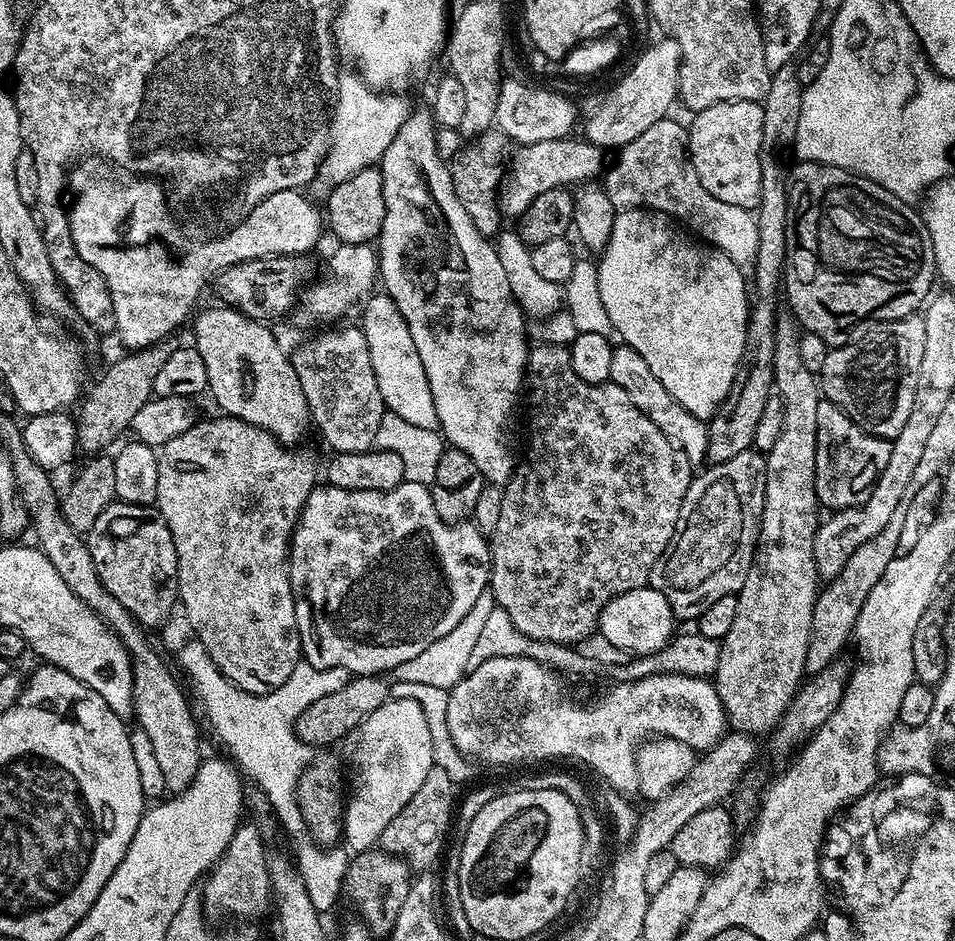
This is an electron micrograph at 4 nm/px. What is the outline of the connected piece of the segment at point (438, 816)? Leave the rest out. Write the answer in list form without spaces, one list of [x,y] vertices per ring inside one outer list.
[[[433,766],[430,774],[426,774],[425,780],[422,781],[422,786],[418,786],[414,798],[410,798],[410,802],[406,802],[401,812],[386,825],[386,830],[382,830],[379,847],[391,856],[404,857],[413,873],[427,873],[428,867],[435,860],[437,863],[441,859],[450,829],[453,827],[454,809],[458,804],[456,790],[457,785],[453,783],[450,775],[446,774],[445,770]]]

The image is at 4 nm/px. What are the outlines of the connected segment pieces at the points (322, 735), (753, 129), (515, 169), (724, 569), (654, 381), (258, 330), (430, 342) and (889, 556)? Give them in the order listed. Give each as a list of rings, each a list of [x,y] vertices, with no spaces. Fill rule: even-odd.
[[[353,675],[349,682],[341,683],[340,689],[334,694],[326,694],[326,698],[318,698],[318,702],[310,702],[306,710],[296,719],[296,736],[303,744],[313,750],[324,748],[327,744],[339,745],[363,720],[378,706],[382,706],[389,699],[389,681],[383,675],[361,676]]]
[[[731,100],[706,106],[706,110],[691,117],[688,128],[688,157],[698,174],[698,182],[730,206],[742,206],[749,210],[760,207],[762,194],[762,170],[760,147],[762,146],[763,103],[754,100]]]
[[[565,138],[550,142],[534,142],[519,145],[511,153],[504,181],[500,184],[499,209],[505,217],[519,218],[534,202],[534,198],[555,188],[568,188],[581,183],[580,172],[584,172],[592,164],[592,159],[598,156],[598,149],[587,142]]]
[[[749,450],[730,458],[730,462],[705,467],[701,476],[700,473],[693,475],[692,484],[686,490],[686,498],[682,502],[682,510],[678,510],[674,534],[648,575],[648,584],[654,590],[666,594],[666,602],[670,602],[670,610],[677,621],[699,621],[703,612],[714,606],[718,598],[736,596],[742,590],[742,582],[746,582],[746,574],[750,574],[756,553],[756,536],[760,532],[764,509],[767,465],[765,453]]]
[[[623,342],[617,343],[612,349],[608,380],[622,386],[622,390],[626,390],[626,394],[630,394],[630,402],[634,402],[634,406],[638,406],[638,410],[642,410],[642,414],[646,414],[646,418],[650,418],[650,422],[654,422],[654,426],[658,426],[658,430],[662,430],[662,434],[666,434],[666,438],[670,438],[677,448],[681,448],[693,466],[705,463],[708,455],[707,423],[694,418],[694,414],[690,414],[690,410],[678,406],[678,402],[674,402],[674,398],[670,398],[666,386],[662,386],[662,382],[658,382],[658,378],[654,378],[650,366],[646,366],[646,362],[642,359],[642,354],[638,354],[638,350],[634,350]]]
[[[219,306],[195,317],[196,325],[192,332],[196,335],[194,347],[202,354],[202,362],[206,366],[208,379],[207,391],[212,392],[219,411],[225,416],[233,416],[242,422],[250,422],[250,426],[258,426],[276,437],[278,443],[285,446],[299,445],[299,440],[310,432],[310,417],[306,394],[302,394],[302,382],[298,382],[298,374],[294,370],[289,353],[284,353],[282,345],[276,341],[274,333],[268,329],[267,323],[252,320],[237,308]]]
[[[413,111],[407,122],[398,130],[390,146],[386,146],[384,156],[378,165],[382,174],[382,198],[386,202],[386,218],[382,222],[382,230],[378,237],[378,255],[380,258],[379,283],[384,284],[383,291],[398,306],[398,314],[410,326],[410,338],[414,338],[414,347],[418,350],[418,358],[422,358],[422,370],[426,370],[426,382],[430,382],[430,394],[434,394],[434,410],[438,410],[439,431],[443,439],[451,447],[457,448],[463,454],[468,454],[471,461],[484,475],[489,485],[503,486],[512,477],[518,467],[516,452],[512,449],[512,415],[516,412],[516,399],[521,399],[522,389],[526,384],[526,369],[530,351],[530,337],[526,331],[526,315],[520,308],[519,302],[513,299],[510,285],[506,280],[505,269],[496,253],[495,243],[489,237],[483,236],[476,229],[470,216],[466,214],[466,206],[458,202],[458,194],[454,194],[451,167],[442,158],[438,158],[436,145],[436,125],[427,111]]]
[[[907,499],[898,502],[893,516],[890,517],[890,522],[886,522],[886,526],[882,526],[882,530],[878,530],[874,538],[870,538],[868,542],[862,542],[862,546],[858,546],[858,550],[854,550],[854,554],[846,558],[846,566],[842,566],[838,575],[831,577],[825,583],[828,585],[825,588],[823,585],[817,591],[814,614],[810,622],[810,642],[806,646],[805,673],[815,674],[829,667],[839,657],[836,655],[843,650],[844,643],[847,640],[849,643],[856,629],[862,602],[866,602],[870,590],[874,590],[878,578],[882,578],[882,570],[886,570],[886,566],[890,566],[890,562],[900,552],[898,538],[902,534],[902,522],[906,518],[907,505]]]

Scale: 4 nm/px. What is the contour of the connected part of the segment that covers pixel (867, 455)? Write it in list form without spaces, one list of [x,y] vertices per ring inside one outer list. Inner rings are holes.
[[[821,399],[814,454],[814,486],[819,507],[839,510],[859,508],[864,504],[882,470],[886,470],[886,462],[890,462],[891,449],[891,439],[862,430],[841,408]]]

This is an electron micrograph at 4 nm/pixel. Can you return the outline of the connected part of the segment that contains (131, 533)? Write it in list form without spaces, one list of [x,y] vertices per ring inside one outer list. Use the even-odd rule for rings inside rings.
[[[116,500],[106,506],[106,510],[102,510],[102,514],[98,514],[98,519],[94,522],[94,526],[86,534],[88,549],[90,550],[90,558],[94,558],[94,570],[98,570],[98,578],[102,580],[102,586],[106,586],[106,590],[118,600],[122,602],[122,606],[126,606],[129,614],[143,626],[145,629],[156,628],[168,615],[172,612],[172,607],[177,607],[178,593],[178,554],[174,550],[174,538],[170,534],[170,526],[166,526],[166,522],[162,518],[162,514],[155,507],[147,504],[127,504],[121,500]]]

